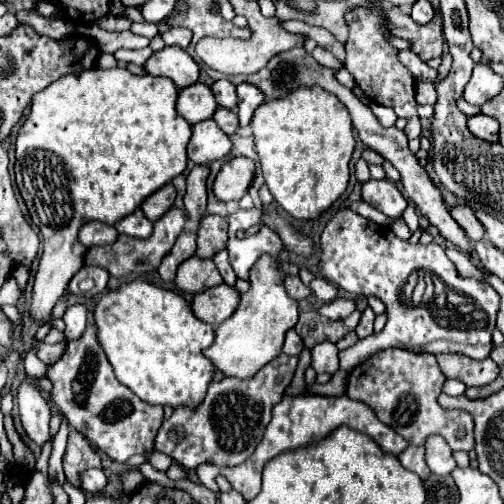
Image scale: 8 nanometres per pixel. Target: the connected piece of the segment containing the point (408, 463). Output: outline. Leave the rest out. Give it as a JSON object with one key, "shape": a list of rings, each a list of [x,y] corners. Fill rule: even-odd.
{"shape":[[[408,446],[400,456],[398,460],[402,462],[404,468],[408,468],[410,472],[418,474],[422,480],[426,480],[430,476],[430,468],[426,466],[424,462],[424,448],[422,446]]]}

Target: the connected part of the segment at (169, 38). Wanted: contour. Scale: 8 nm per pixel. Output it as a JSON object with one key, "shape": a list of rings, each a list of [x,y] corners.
{"shape":[[[172,28],[168,32],[162,34],[166,46],[180,46],[180,48],[186,48],[192,40],[192,32],[188,28]]]}

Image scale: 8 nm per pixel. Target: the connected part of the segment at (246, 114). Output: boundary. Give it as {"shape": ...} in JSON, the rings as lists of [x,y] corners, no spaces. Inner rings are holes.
{"shape":[[[240,84],[238,86],[238,120],[240,126],[248,126],[252,120],[254,110],[264,102],[264,94],[252,84]]]}

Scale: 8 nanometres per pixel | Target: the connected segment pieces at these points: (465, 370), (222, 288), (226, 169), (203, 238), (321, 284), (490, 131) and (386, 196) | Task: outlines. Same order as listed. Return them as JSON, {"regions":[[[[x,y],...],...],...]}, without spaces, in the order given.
{"regions":[[[[440,354],[438,366],[448,378],[458,378],[466,386],[486,386],[498,376],[498,366],[492,362],[492,358],[486,360],[472,360],[468,356],[460,354]]],[[[220,284],[216,288],[198,292],[192,300],[192,312],[198,320],[216,326],[234,314],[238,302],[240,302],[240,294],[236,292],[236,288],[228,284]]],[[[244,156],[232,158],[218,172],[212,192],[222,202],[238,202],[248,192],[252,178],[254,178],[254,162]]],[[[204,216],[198,228],[198,258],[212,258],[216,252],[226,248],[228,222],[222,216]]],[[[314,278],[310,286],[312,286],[312,290],[314,290],[314,296],[316,296],[320,302],[332,302],[332,300],[338,296],[338,288],[336,288],[332,282],[324,280],[324,278]]],[[[476,114],[476,116],[468,118],[468,128],[480,140],[498,142],[498,124],[496,124],[496,120],[492,120],[484,114]]],[[[370,178],[368,182],[362,184],[362,200],[374,206],[376,210],[384,212],[390,218],[400,218],[404,208],[408,206],[404,202],[404,196],[400,190],[388,182],[388,180],[374,180]]]]}

